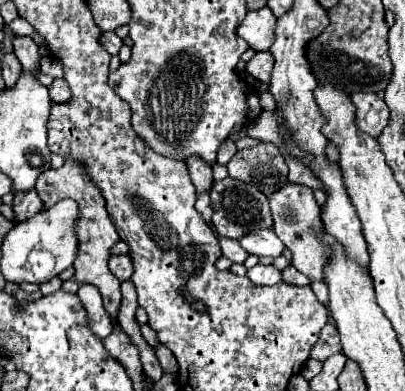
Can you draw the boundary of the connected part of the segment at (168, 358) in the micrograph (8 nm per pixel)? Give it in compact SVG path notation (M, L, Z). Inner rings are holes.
M159 345L155 349L155 355L157 355L157 359L159 359L161 367L163 367L163 373L177 373L177 361L175 361L173 353L165 345Z

